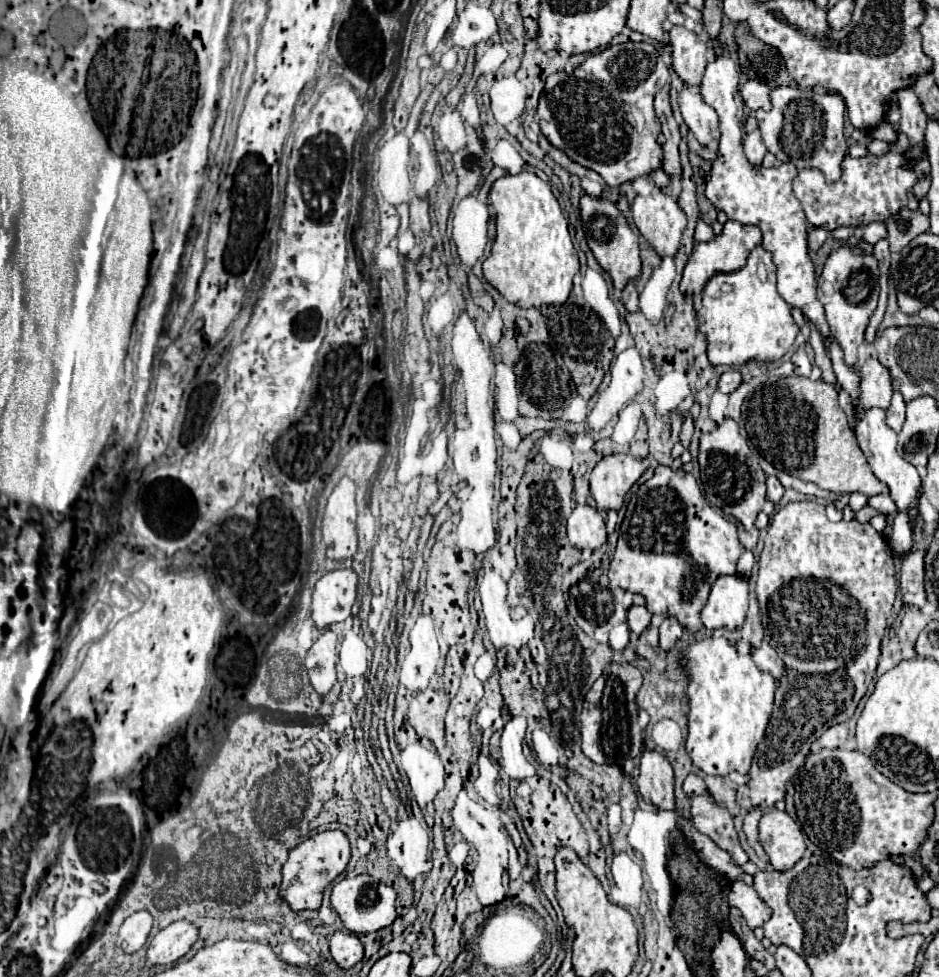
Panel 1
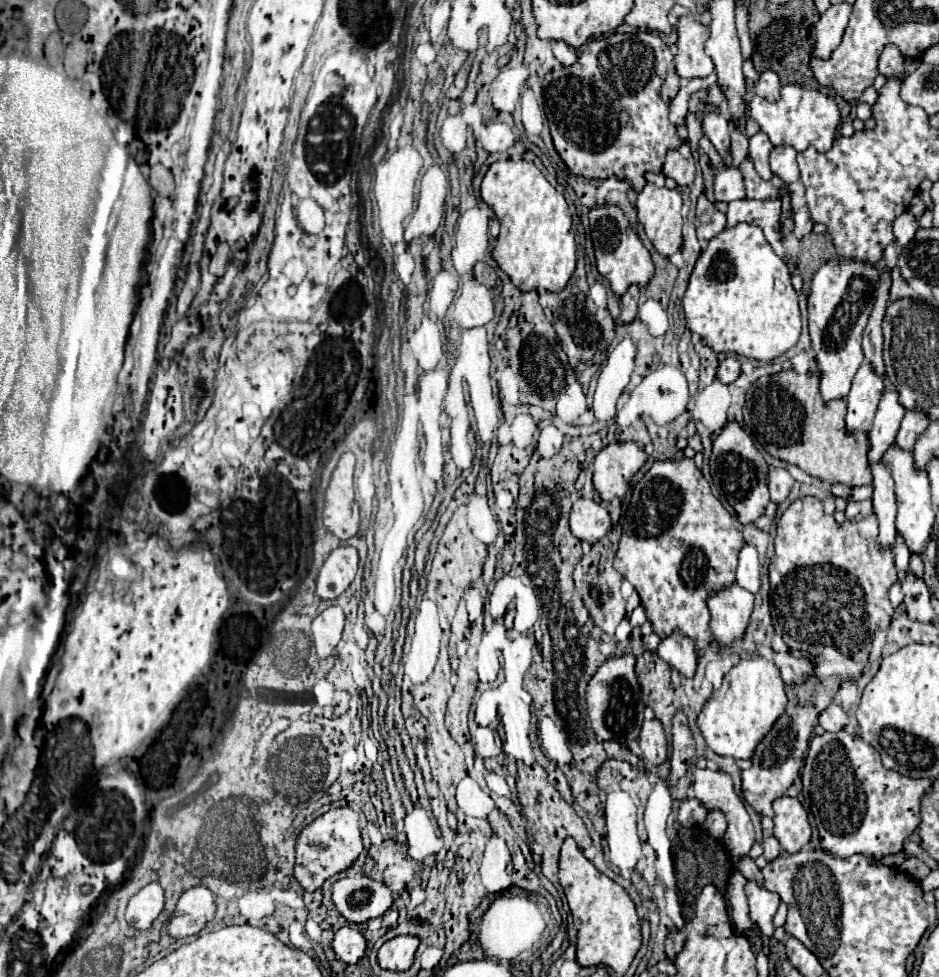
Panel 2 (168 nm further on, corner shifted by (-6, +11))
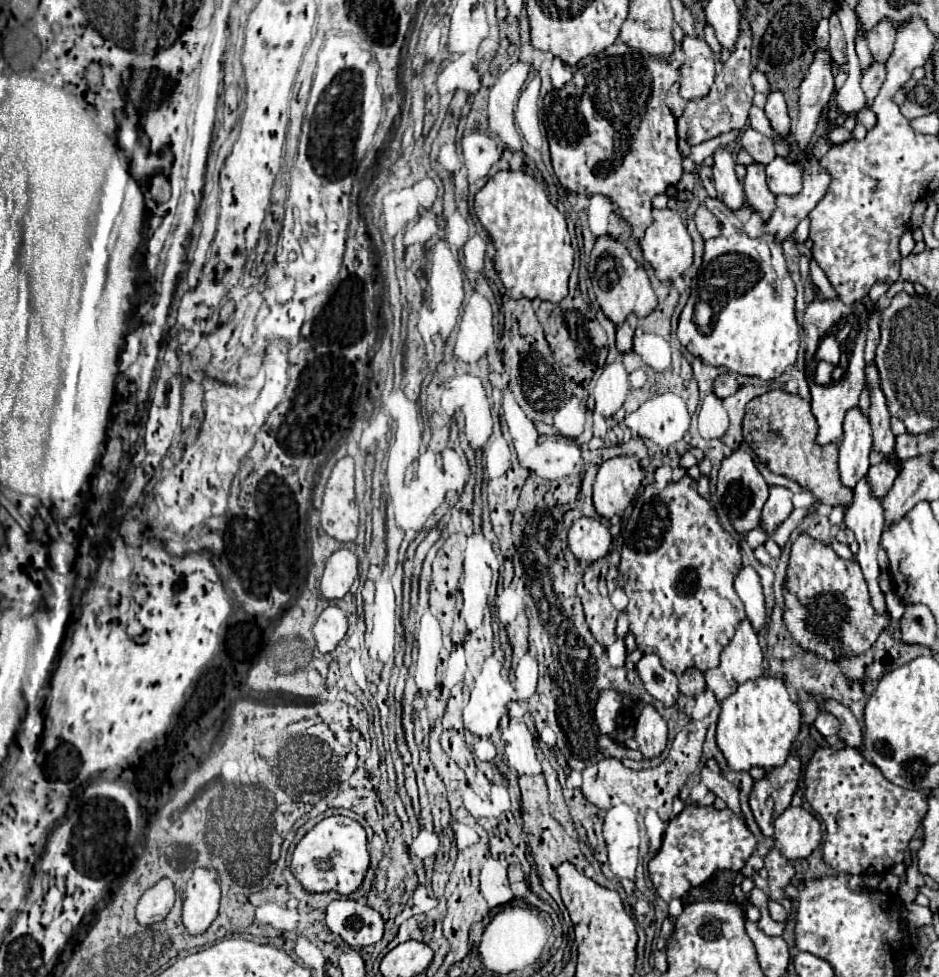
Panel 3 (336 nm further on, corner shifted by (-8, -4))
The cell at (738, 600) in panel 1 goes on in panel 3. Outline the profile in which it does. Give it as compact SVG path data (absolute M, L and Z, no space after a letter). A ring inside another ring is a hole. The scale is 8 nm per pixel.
M744 617L736 629L734 639L722 649L718 669L708 669L704 673L706 687L722 701L736 691L738 685L762 675L762 649L758 645L756 631L750 619Z

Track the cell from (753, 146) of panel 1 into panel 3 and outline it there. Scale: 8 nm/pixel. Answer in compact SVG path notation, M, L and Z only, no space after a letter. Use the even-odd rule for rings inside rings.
M752 163L746 167L744 193L746 193L746 201L752 205L752 209L762 213L764 219L766 219L766 215L770 215L770 211L774 211L776 195L768 189L762 163Z

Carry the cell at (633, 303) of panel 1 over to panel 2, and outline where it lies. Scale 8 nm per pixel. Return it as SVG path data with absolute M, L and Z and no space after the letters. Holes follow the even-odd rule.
M634 284L634 286L630 286L628 288L628 292L620 298L620 308L622 308L622 312L620 312L620 322L622 324L630 324L634 318L636 318L636 312L638 312L638 296L640 296L640 288Z

